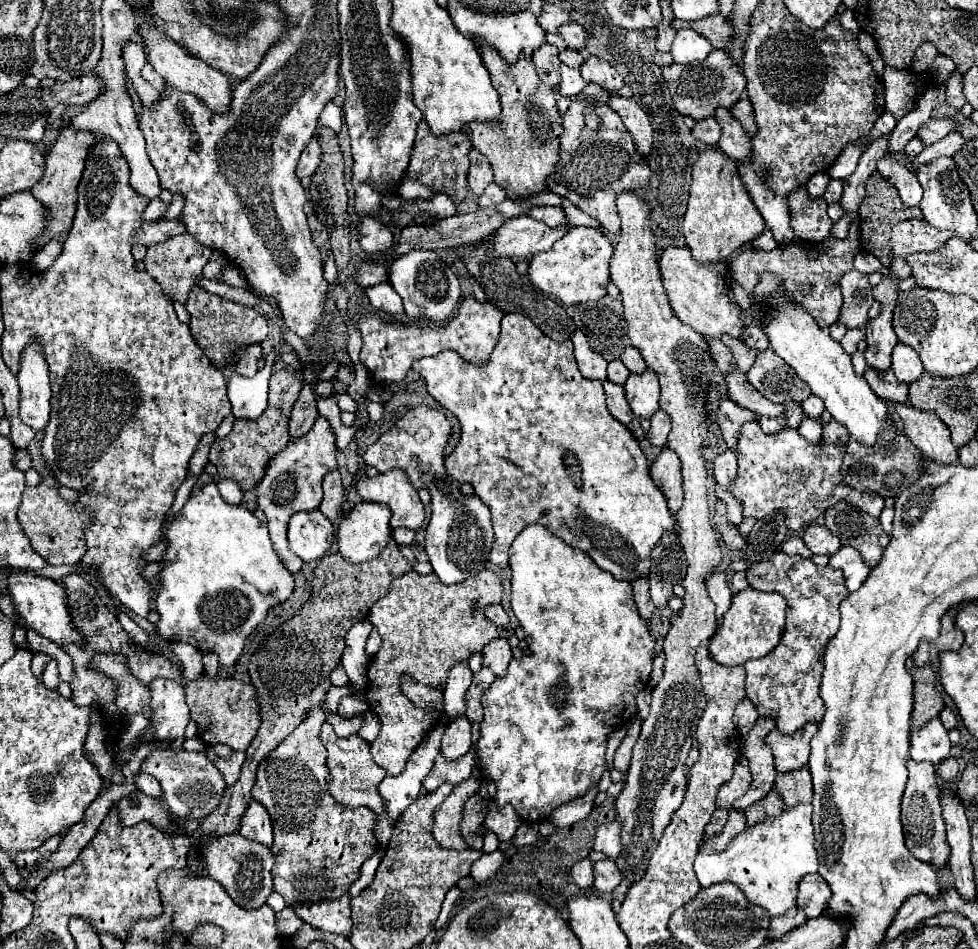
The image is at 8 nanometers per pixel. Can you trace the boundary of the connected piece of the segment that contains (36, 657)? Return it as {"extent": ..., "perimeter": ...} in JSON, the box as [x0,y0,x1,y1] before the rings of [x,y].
{"extent":[32,652,50,678],"perimeter":[[[32,652],[32,672],[34,672],[38,678],[42,678],[42,670],[44,670],[44,666],[48,664],[48,660],[50,660],[48,654]]]}

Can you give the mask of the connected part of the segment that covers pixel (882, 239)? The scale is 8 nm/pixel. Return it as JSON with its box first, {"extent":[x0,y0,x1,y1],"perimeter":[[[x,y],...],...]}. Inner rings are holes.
{"extent":[860,172,922,266],"perimeter":[[[874,172],[868,180],[866,186],[866,200],[862,202],[862,212],[860,212],[860,232],[862,232],[862,250],[874,254],[884,266],[890,264],[890,228],[902,220],[908,218],[920,218],[922,212],[920,208],[908,208],[900,202],[898,190],[888,184],[878,172]]]}

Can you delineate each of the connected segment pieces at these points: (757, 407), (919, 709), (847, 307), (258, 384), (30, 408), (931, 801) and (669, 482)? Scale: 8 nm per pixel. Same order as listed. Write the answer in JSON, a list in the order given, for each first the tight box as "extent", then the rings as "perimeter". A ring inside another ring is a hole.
[{"extent":[726,366,784,416],"perimeter":[[[732,366],[726,374],[726,390],[730,400],[734,400],[738,406],[748,408],[760,416],[782,416],[784,406],[782,404],[772,404],[770,400],[766,400],[760,392],[756,392],[752,388],[752,384],[746,380],[746,374],[738,370],[738,366]]]},{"extent":[908,660,944,730],"perimeter":[[[908,660],[908,668],[914,676],[914,710],[910,724],[912,730],[918,730],[920,724],[926,724],[942,712],[944,700],[936,690],[936,672],[932,666],[916,666],[914,660]]]},{"extent":[840,270,874,328],"perimeter":[[[850,270],[840,278],[840,288],[844,296],[844,306],[840,312],[840,322],[848,328],[862,328],[868,324],[868,310],[874,304],[872,286],[866,274]]]},{"extent":[222,366,272,420],"perimeter":[[[266,366],[252,378],[238,376],[234,368],[222,368],[222,372],[228,378],[228,398],[234,418],[256,420],[266,408],[268,380],[272,376],[272,370]]]},{"extent":[16,348,50,432],"perimeter":[[[38,348],[22,352],[22,368],[16,378],[20,382],[20,420],[40,432],[48,424],[50,414],[50,380],[46,360],[42,360]]]},{"extent":[902,760,950,866],"perimeter":[[[908,760],[906,768],[910,772],[906,792],[904,792],[904,798],[902,798],[902,826],[904,826],[906,846],[914,854],[914,858],[918,858],[926,864],[946,866],[948,858],[950,858],[950,846],[946,842],[942,808],[938,804],[938,782],[936,782],[934,764]]]},{"extent":[650,448,684,512],"perimeter":[[[662,448],[661,453],[650,466],[650,476],[654,484],[662,490],[666,496],[670,512],[678,512],[682,506],[684,494],[682,494],[682,476],[680,476],[680,460],[676,453],[669,448]]]}]

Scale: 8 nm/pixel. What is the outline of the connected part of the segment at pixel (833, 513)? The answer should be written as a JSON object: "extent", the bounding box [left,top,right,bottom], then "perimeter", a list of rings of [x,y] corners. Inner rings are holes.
{"extent":[824,504,888,568],"perimeter":[[[836,504],[824,512],[826,528],[842,542],[842,546],[852,546],[860,552],[862,560],[874,568],[888,544],[888,534],[882,530],[878,518],[866,516],[850,508],[850,504]]]}

